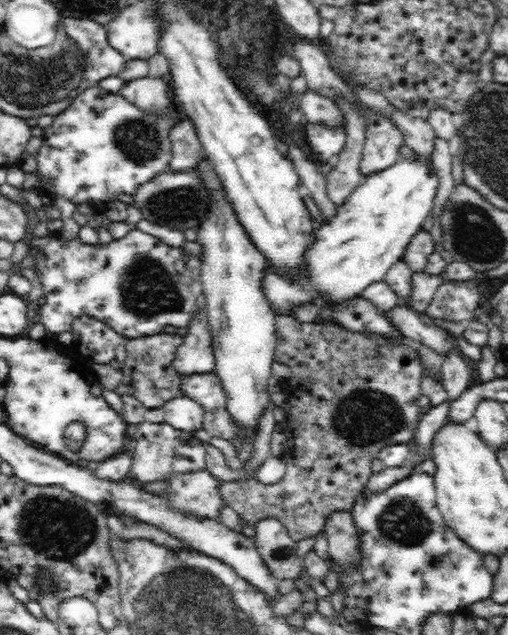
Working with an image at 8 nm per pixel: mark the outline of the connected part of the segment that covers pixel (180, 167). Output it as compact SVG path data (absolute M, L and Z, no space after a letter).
M190 120L177 123L170 130L170 141L172 157L169 168L173 172L191 172L201 162L207 162L202 142Z

